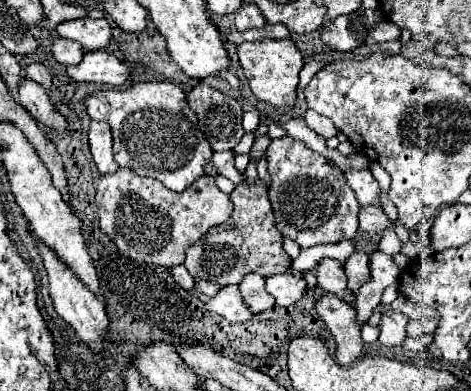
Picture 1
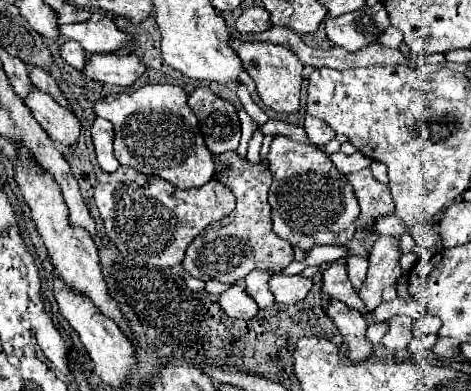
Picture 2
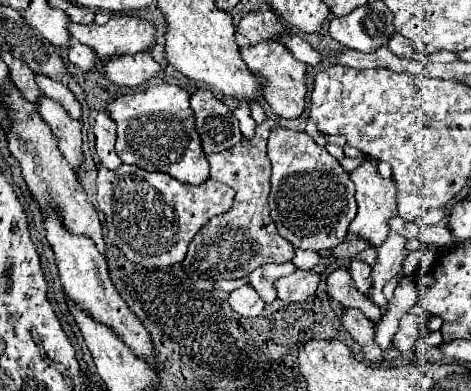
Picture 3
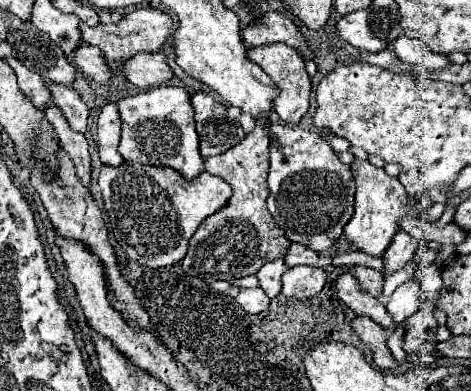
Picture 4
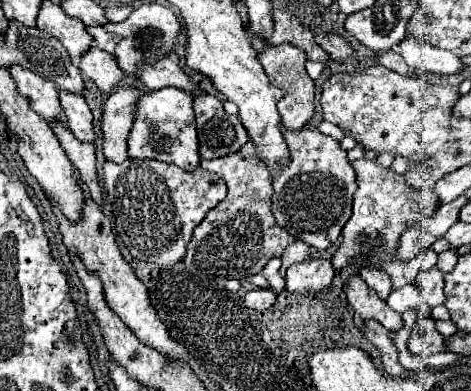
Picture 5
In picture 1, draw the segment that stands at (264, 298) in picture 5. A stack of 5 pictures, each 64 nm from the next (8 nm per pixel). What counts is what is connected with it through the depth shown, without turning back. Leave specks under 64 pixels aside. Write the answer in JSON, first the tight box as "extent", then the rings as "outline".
{"extent":[204,286,252,322],"outline":[[[224,286],[214,298],[210,298],[204,308],[212,314],[226,318],[228,322],[246,322],[252,318],[252,312],[240,300],[238,286]]]}

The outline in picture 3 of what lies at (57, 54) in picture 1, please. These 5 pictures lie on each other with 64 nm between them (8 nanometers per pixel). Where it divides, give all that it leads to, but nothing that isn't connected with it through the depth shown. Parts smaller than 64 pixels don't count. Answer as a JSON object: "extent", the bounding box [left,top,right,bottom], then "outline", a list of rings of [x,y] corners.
{"extent":[68,42,98,70],"outline":[[[72,42],[72,46],[68,48],[68,60],[78,66],[80,70],[94,70],[98,64],[98,56],[92,48],[80,44],[80,42]]]}

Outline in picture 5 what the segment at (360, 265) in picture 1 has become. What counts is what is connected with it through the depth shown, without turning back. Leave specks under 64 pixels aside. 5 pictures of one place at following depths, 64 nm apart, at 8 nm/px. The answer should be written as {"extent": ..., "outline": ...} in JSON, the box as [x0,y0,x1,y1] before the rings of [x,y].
{"extent":[358,268,390,300],"outline":[[[360,268],[358,276],[368,284],[370,290],[374,290],[382,300],[388,298],[390,294],[390,278],[388,274],[384,274],[382,270],[378,268]]]}

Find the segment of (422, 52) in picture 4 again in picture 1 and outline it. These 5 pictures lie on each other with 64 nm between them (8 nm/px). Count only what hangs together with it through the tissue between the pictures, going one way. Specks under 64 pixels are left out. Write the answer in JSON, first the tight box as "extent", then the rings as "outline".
{"extent":[368,20,400,42],"outline":[[[384,20],[384,22],[380,22],[380,24],[376,24],[376,26],[370,28],[368,38],[376,40],[376,42],[396,40],[396,38],[400,38],[400,28],[396,24],[392,24],[390,20]]]}

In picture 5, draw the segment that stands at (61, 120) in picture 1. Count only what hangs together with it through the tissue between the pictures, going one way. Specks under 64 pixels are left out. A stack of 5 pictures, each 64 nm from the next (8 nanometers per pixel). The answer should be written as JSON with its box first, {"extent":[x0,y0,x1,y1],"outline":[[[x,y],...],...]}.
{"extent":[52,120,102,204],"outline":[[[60,120],[52,122],[52,130],[56,132],[56,136],[58,136],[62,148],[66,150],[66,156],[70,158],[70,162],[78,168],[80,178],[88,186],[92,200],[102,204],[102,190],[100,190],[98,180],[96,180],[96,154],[94,154],[94,146],[76,140],[72,136],[72,132],[66,128],[66,124],[60,124]]]}

